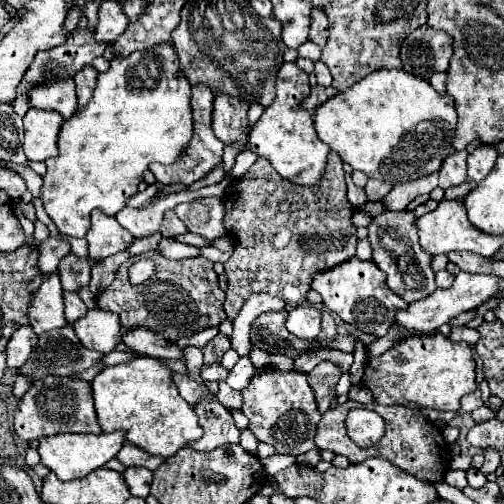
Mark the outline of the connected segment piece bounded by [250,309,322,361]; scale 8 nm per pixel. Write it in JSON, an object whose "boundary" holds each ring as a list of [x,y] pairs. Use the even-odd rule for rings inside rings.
{"boundary":[[[268,311],[258,315],[252,321],[252,329],[250,329],[250,341],[252,345],[268,351],[268,353],[276,353],[276,355],[286,355],[290,359],[298,359],[300,355],[308,353],[310,349],[322,349],[320,341],[300,341],[298,337],[292,337],[292,333],[288,333],[286,329],[286,317],[288,311]]]}

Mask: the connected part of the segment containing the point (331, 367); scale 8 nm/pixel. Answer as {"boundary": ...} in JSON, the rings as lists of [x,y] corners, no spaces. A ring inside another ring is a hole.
{"boundary":[[[322,361],[310,371],[310,387],[314,389],[320,413],[326,413],[336,397],[336,383],[342,375],[342,369],[330,361]]]}

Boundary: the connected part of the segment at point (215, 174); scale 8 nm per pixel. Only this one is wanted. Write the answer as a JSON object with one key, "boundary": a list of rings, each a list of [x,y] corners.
{"boundary":[[[220,164],[217,167],[215,167],[208,175],[206,175],[206,177],[188,186],[186,190],[196,190],[209,185],[216,184],[220,182],[224,177],[225,177],[225,172],[223,169],[223,165]]]}

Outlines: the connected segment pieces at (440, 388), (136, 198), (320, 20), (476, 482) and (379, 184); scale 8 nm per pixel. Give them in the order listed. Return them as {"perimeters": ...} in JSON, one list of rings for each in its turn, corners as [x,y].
{"perimeters":[[[[436,333],[436,337],[408,337],[404,345],[394,345],[380,357],[368,359],[364,367],[362,385],[372,391],[376,403],[380,405],[402,405],[406,401],[414,401],[422,407],[436,411],[458,411],[460,397],[476,389],[476,361],[468,343],[452,343],[440,333]]],[[[153,183],[149,185],[144,191],[138,192],[136,195],[130,197],[127,205],[134,208],[140,207],[149,199],[151,199],[156,194],[156,192],[158,192],[158,190],[159,189],[156,183]]],[[[314,9],[312,11],[312,27],[310,27],[310,41],[314,41],[316,45],[324,45],[328,37],[328,19],[324,15],[322,9]]],[[[470,467],[470,469],[466,471],[466,477],[468,477],[468,485],[470,485],[470,487],[482,487],[482,485],[486,483],[486,475],[484,475],[482,471],[474,469],[474,467]]],[[[368,179],[368,183],[366,183],[366,195],[368,195],[370,201],[382,201],[382,199],[388,195],[390,189],[392,189],[392,187],[390,187],[388,183],[384,183],[384,181]]]]}

